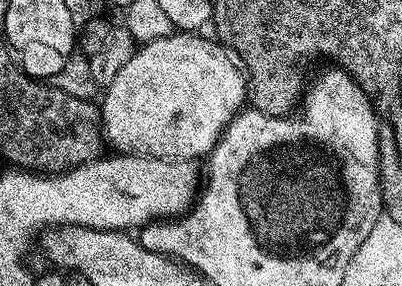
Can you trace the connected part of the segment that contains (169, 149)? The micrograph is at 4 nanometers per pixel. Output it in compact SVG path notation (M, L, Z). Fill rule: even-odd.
M174 31L167 37L160 37L154 41L146 41L134 53L126 65L118 71L115 79L110 83L109 87L104 90L105 102L100 102L100 128L103 130L103 137L106 142L109 141L114 145L114 150L121 151L124 145L130 145L132 152L137 155L148 155L150 157L168 157L170 159L197 159L197 156L208 154L216 145L217 140L224 133L229 122L237 113L242 111L246 104L246 78L247 73L237 66L237 61L232 57L230 50L224 44L218 43L216 40L208 41L205 37L200 37L197 31Z

